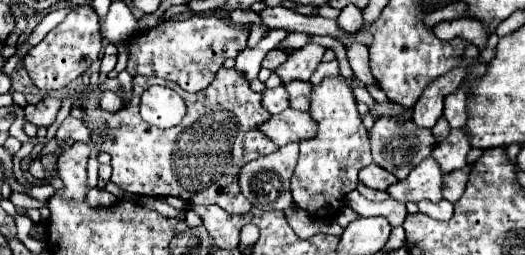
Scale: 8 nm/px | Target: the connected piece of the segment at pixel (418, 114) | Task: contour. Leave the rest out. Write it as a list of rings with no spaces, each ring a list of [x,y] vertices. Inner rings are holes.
[[[453,69],[451,73],[439,77],[439,81],[431,83],[425,89],[421,99],[413,107],[413,121],[415,121],[415,125],[431,129],[437,123],[437,119],[443,115],[443,97],[457,89],[457,85],[463,79],[463,73],[465,73],[463,69]]]

